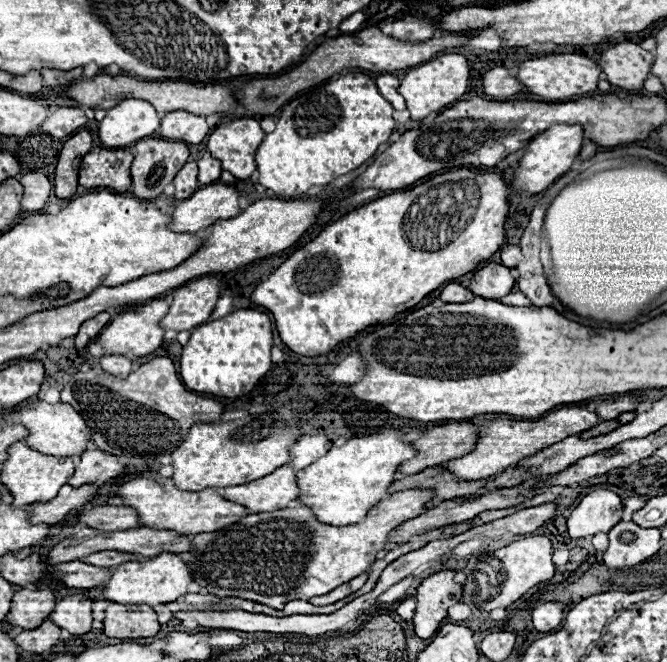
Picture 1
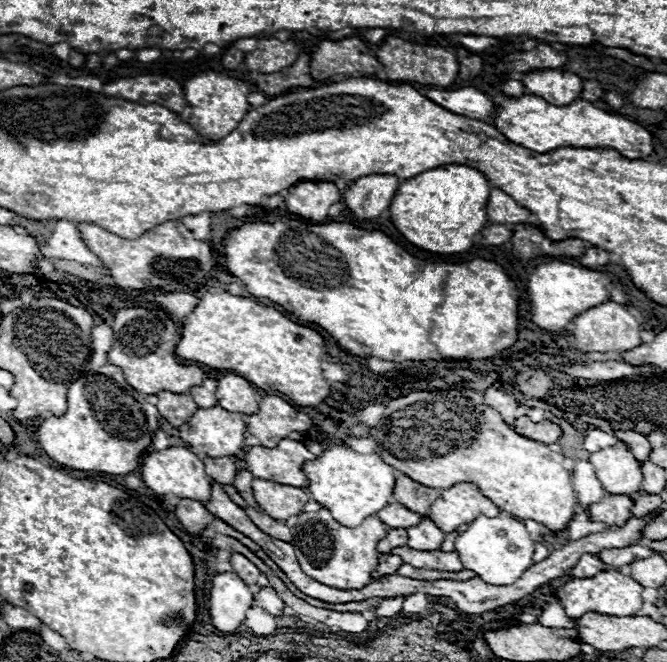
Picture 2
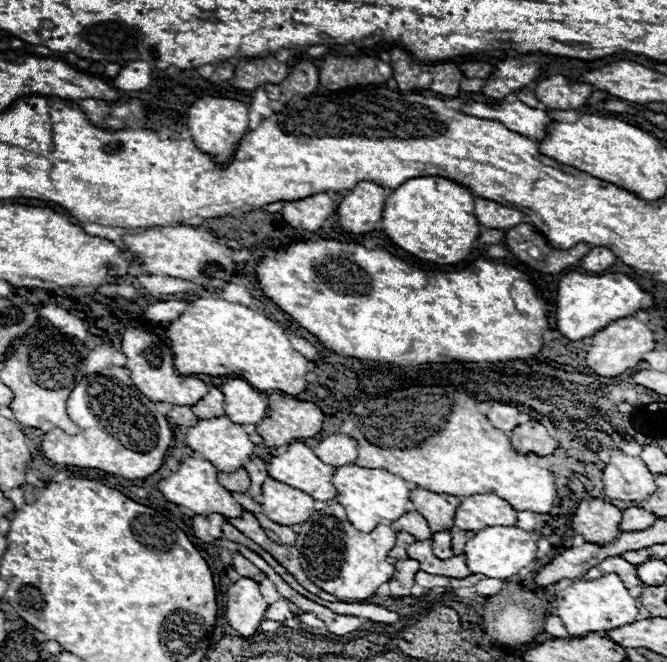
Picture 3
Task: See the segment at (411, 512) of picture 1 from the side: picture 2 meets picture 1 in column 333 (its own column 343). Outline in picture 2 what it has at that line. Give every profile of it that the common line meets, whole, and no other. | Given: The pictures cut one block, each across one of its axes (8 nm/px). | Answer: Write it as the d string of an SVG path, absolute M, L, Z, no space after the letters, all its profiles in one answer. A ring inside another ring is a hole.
M322 508L318 512L302 512L292 528L294 552L302 570L330 588L360 590L372 580L372 572L378 568L376 544L386 536L388 526L374 516L368 516L358 528L346 528L332 520L332 514Z

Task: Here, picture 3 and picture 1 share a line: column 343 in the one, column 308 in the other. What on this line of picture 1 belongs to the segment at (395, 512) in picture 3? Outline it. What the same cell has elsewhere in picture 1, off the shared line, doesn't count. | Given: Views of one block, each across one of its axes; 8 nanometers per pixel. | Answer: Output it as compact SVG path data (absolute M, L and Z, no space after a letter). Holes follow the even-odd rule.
M388 430L384 434L350 438L342 446L332 446L326 456L300 470L298 500L308 504L320 522L332 526L362 522L366 514L386 498L388 488L396 480L398 466L418 454L418 450L410 442L404 442L402 436L402 430Z

